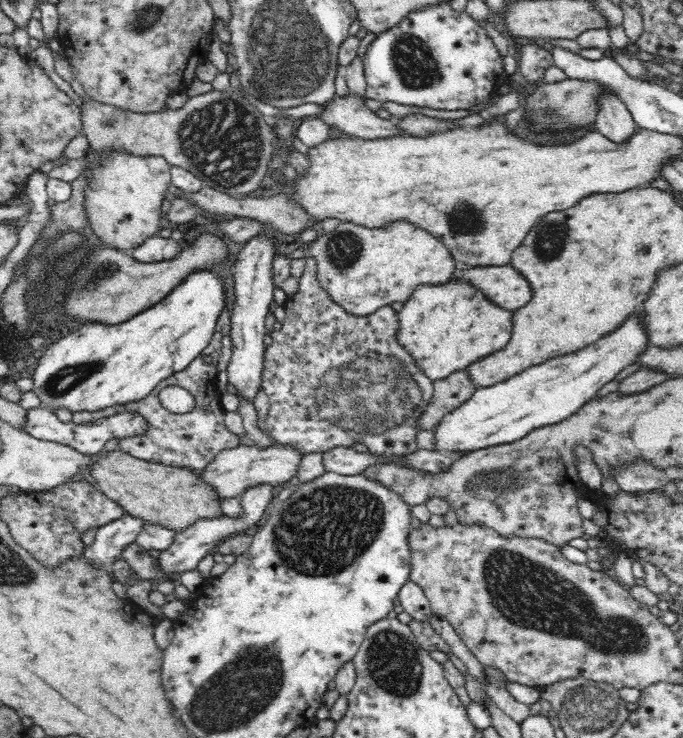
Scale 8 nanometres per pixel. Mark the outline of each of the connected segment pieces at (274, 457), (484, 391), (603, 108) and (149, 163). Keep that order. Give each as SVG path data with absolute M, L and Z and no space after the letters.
M289 445L272 446L258 449L252 446L238 446L234 450L224 450L207 466L200 471L201 477L211 484L223 498L240 497L249 488L258 485L272 485L273 487L297 478L298 469L304 453L298 447Z
M640 310L640 312L642 312L640 316L636 312L631 313L616 330L604 334L594 344L583 346L580 350L564 356L551 358L542 364L530 366L530 369L524 370L513 378L508 378L505 382L476 390L467 402L446 414L438 422L433 430L435 449L432 452L458 458L474 453L476 450L516 442L525 438L532 430L558 424L573 416L582 409L582 406L596 397L608 382L614 381L627 366L637 362L645 353L650 342L643 323L643 311Z
M616 95L599 100L599 111L595 118L594 130L604 134L608 140L623 145L639 130L628 107Z
M122 151L106 159L102 168L88 177L85 210L94 234L113 248L130 254L146 238L158 235L160 206L171 182L171 164L164 157L138 157Z

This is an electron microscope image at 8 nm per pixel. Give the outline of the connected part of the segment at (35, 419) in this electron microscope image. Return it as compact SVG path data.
M32 408L27 411L26 422L22 424L22 430L34 438L46 441L55 441L84 454L97 455L103 453L104 445L111 439L120 439L123 437L137 436L144 433L147 428L146 419L140 414L131 414L130 411L124 411L124 414L110 414L105 419L96 421L95 423L86 423L78 425L74 422L61 422L53 410L48 408Z

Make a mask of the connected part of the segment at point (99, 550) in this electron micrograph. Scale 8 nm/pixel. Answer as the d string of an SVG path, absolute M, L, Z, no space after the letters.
M125 514L116 521L109 522L96 529L92 544L85 546L83 554L86 563L94 569L110 571L110 566L123 559L123 550L135 542L144 522Z

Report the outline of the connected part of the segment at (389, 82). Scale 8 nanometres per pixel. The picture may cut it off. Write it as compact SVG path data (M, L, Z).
M440 3L436 6L426 7L408 14L404 20L401 20L396 27L379 34L378 38L367 46L364 57L364 74L367 82L366 96L374 98L380 102L398 102L398 104L408 104L408 106L427 106L434 110L470 110L471 107L477 106L484 102L494 92L500 88L505 78L503 71L502 57L496 49L494 41L488 36L482 25L476 23L468 13L458 13L451 7L451 3Z

